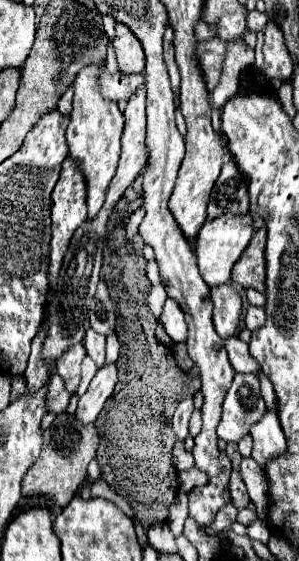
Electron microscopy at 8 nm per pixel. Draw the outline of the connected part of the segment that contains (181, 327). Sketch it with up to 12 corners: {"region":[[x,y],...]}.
{"region":[[167,298],[161,314],[165,332],[175,342],[187,340],[183,310]]}

